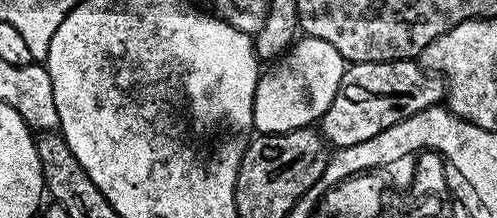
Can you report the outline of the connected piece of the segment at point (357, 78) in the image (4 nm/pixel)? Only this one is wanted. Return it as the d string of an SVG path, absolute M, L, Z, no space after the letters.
M416 59L349 64L334 101L321 116L319 131L334 149L350 148L419 114L419 110L438 107L446 96L446 81L422 68Z

